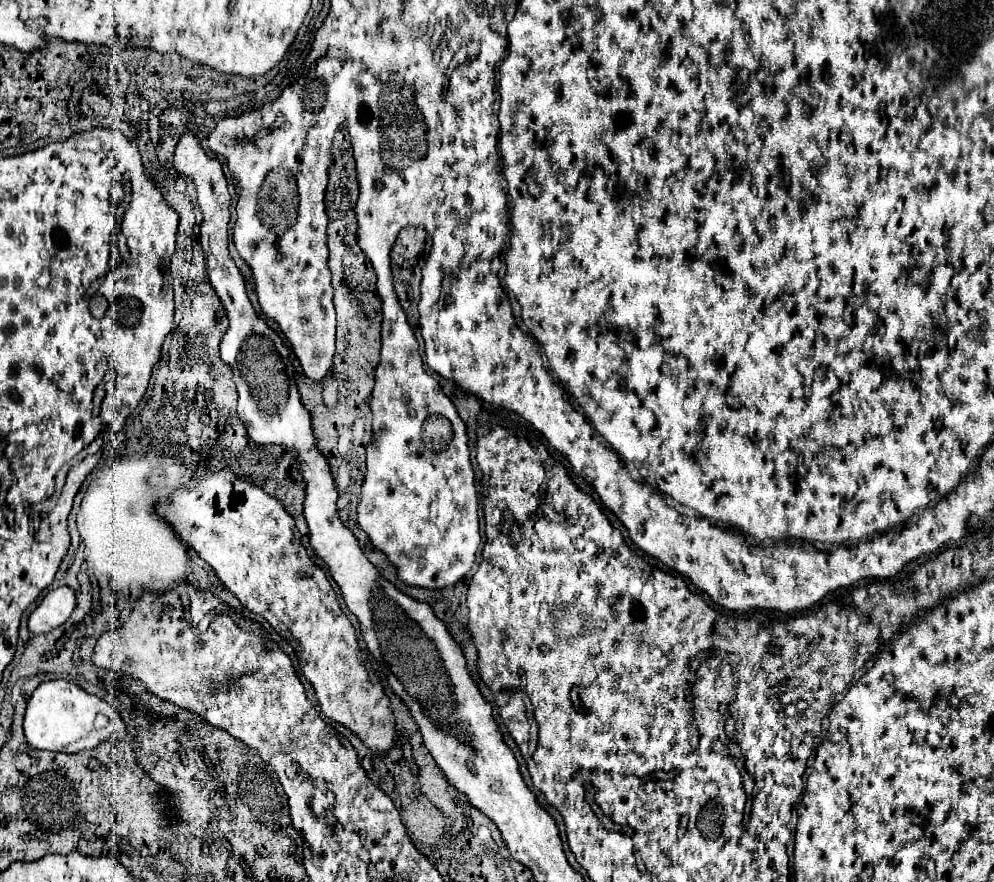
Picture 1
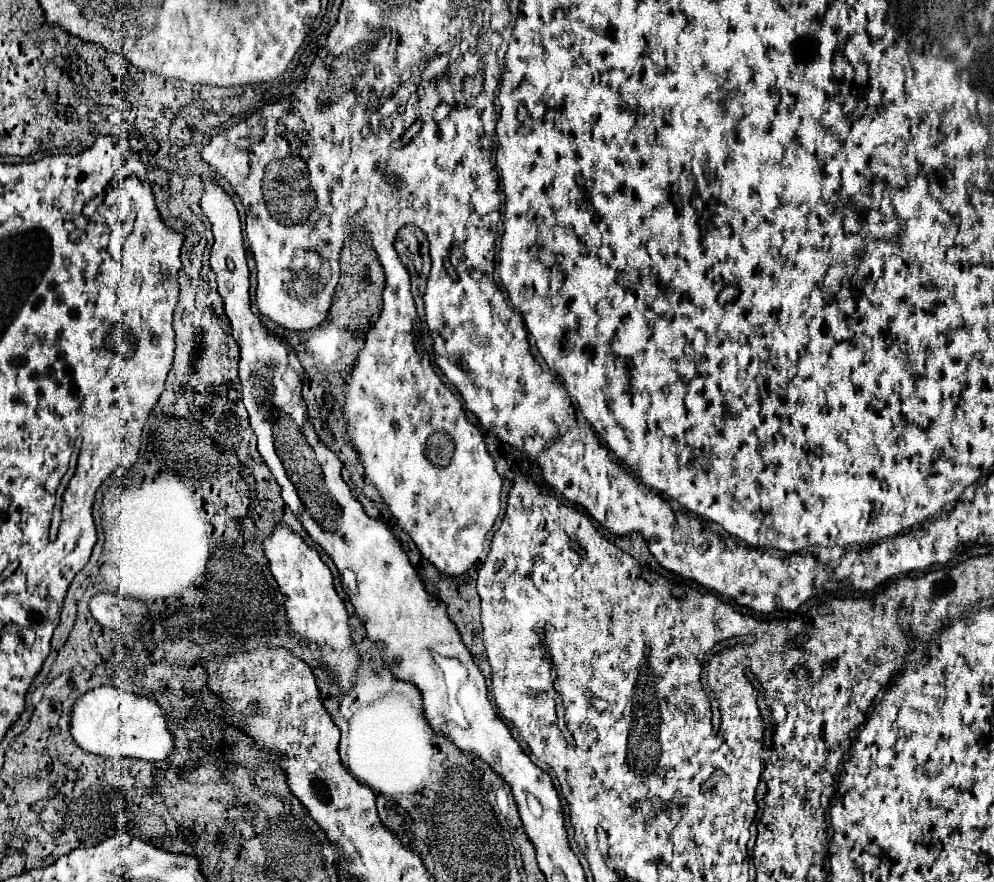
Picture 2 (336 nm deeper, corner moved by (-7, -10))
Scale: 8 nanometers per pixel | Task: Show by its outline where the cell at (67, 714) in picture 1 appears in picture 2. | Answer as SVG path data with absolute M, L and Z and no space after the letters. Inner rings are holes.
M100 686L82 694L70 712L70 734L72 740L88 754L104 758L138 758L138 760L164 760L174 750L174 738L166 728L166 720L158 704L150 698L138 698L116 686Z

